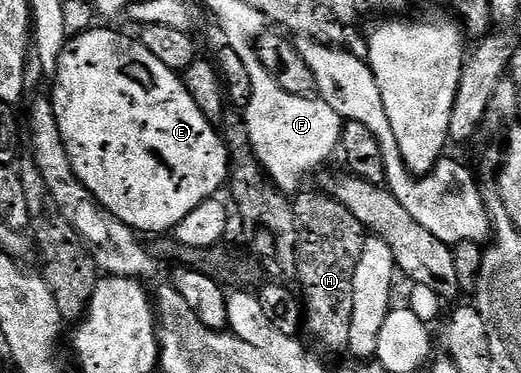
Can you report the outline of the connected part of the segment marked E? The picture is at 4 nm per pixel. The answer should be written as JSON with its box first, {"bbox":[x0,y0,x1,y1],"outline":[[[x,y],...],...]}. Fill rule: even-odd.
{"bbox":[52,27,230,235],"outline":[[[101,27],[71,36],[60,55],[58,73],[52,78],[52,85],[54,85],[52,100],[56,111],[56,123],[60,123],[60,135],[64,139],[64,147],[68,147],[68,159],[72,159],[72,171],[76,171],[80,183],[84,183],[84,187],[92,191],[94,198],[105,209],[112,211],[116,219],[120,219],[131,229],[142,235],[145,233],[150,233],[149,235],[165,234],[167,231],[174,230],[180,223],[180,219],[184,219],[184,215],[200,207],[200,203],[217,198],[221,194],[218,193],[221,189],[223,192],[230,175],[230,156],[226,150],[223,134],[221,132],[218,134],[212,122],[204,119],[200,107],[196,107],[196,99],[188,95],[181,76],[160,63],[156,56],[142,45],[141,40],[134,38],[133,41],[132,38],[125,37],[124,34],[117,33],[114,29],[101,29]]]}

